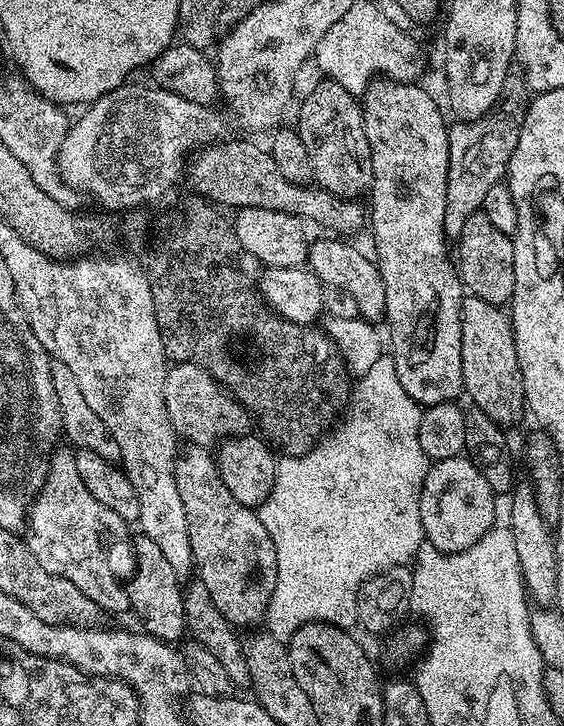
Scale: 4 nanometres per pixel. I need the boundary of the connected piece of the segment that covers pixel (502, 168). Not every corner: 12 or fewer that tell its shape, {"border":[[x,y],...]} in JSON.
{"border":[[512,74],[495,108],[449,127],[445,236],[460,237],[505,179],[530,89]]}

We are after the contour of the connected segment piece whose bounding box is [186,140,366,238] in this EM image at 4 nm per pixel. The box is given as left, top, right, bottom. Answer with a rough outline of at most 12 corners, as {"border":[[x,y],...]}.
{"border":[[248,140],[209,143],[187,161],[195,195],[261,208],[351,237],[356,198],[295,184]]}

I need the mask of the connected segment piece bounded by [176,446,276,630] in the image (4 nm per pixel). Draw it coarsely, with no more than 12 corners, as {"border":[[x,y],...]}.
{"border":[[215,455],[176,461],[198,579],[237,629],[265,619],[274,542]]}

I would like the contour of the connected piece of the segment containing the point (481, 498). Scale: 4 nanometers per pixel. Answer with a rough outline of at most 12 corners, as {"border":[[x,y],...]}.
{"border":[[461,454],[435,461],[420,511],[436,512],[436,549],[474,546],[498,496]]}

